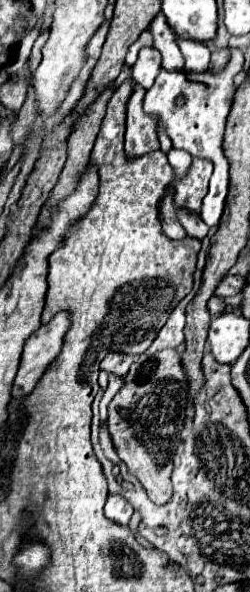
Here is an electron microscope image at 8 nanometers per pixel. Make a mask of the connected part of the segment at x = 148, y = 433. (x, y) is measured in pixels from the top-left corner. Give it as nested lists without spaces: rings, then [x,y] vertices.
[[[162,349],[154,353],[154,377],[124,377],[122,389],[114,395],[108,405],[108,431],[114,439],[118,457],[126,463],[128,471],[138,477],[148,497],[156,505],[164,505],[172,497],[172,457],[174,449],[180,445],[180,433],[186,423],[186,403],[188,403],[188,377],[182,367],[182,359],[176,349]]]

